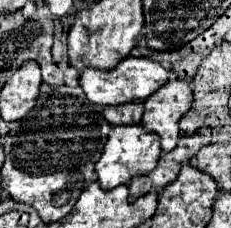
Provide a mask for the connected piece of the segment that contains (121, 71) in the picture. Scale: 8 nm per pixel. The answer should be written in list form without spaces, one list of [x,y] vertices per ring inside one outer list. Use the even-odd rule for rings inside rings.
[[[128,56],[120,64],[116,64],[112,70],[84,68],[84,72],[80,74],[78,82],[80,82],[80,88],[84,90],[86,98],[90,98],[90,102],[102,104],[102,106],[116,106],[116,104],[124,104],[124,102],[130,102],[130,100],[144,102],[166,80],[168,80],[168,70],[162,64],[158,64],[158,62],[150,60],[150,58]]]

